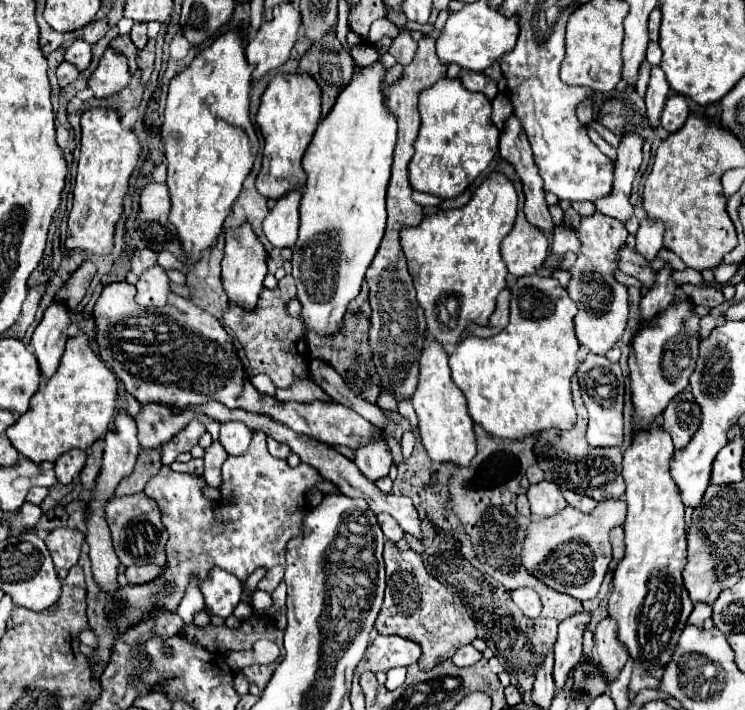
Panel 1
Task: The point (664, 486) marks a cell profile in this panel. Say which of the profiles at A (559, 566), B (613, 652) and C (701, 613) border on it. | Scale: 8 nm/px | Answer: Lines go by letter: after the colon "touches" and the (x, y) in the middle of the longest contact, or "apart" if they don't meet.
A: touches (626, 510)
B: touches (616, 636)
C: touches (689, 615)

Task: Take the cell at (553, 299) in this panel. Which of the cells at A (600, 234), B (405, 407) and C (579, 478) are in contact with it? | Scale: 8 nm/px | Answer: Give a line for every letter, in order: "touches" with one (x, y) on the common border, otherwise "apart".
A: touches (575, 315)
B: apart
C: touches (575, 411)

